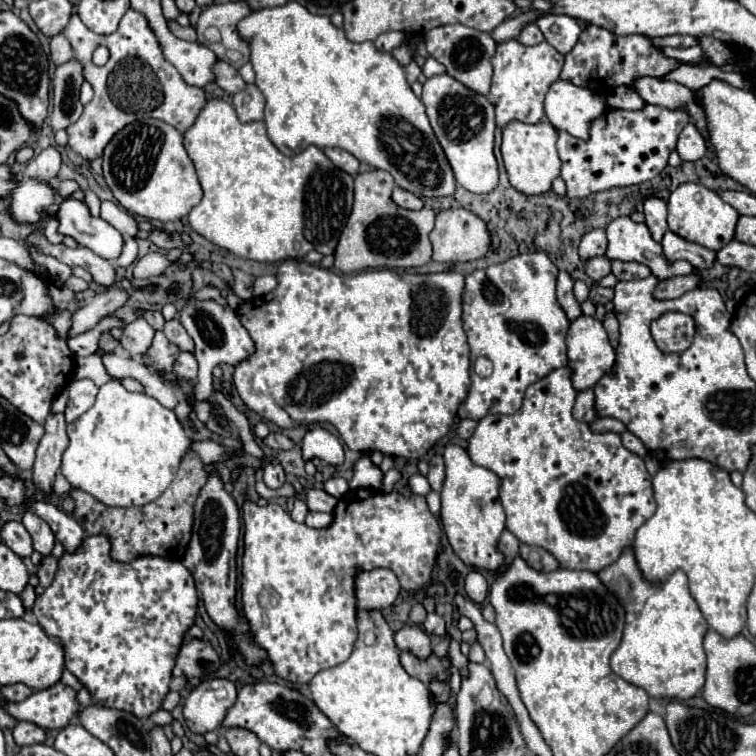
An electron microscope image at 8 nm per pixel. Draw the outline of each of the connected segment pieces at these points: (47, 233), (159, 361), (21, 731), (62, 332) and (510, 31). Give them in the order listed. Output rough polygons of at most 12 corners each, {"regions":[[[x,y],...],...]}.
{"regions":[[[52,217],[44,227],[44,237],[58,245],[62,235],[58,233],[58,221]],[[156,331],[144,365],[174,381],[172,365],[180,349]],[[18,721],[12,735],[18,745],[36,745],[46,739],[44,729]],[[70,311],[44,317],[54,325],[60,337],[66,337],[70,327]],[[540,11],[524,13],[500,23],[492,37],[498,43],[516,39],[524,25],[536,21]]]}

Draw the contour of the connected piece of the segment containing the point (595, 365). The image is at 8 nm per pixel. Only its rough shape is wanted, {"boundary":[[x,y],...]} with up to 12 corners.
{"boundary":[[598,319],[572,321],[566,345],[576,391],[614,373],[616,351]]}

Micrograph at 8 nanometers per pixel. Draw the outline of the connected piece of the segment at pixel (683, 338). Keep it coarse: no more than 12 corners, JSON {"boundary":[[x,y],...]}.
{"boundary":[[684,313],[652,323],[660,351],[686,351],[696,323]]}

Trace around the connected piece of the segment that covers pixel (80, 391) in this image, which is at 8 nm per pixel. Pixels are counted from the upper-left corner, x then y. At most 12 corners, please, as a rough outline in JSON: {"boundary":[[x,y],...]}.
{"boundary":[[72,381],[64,417],[72,423],[94,405],[98,387]]}

